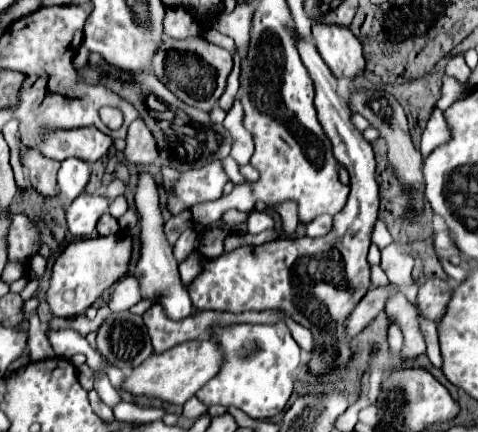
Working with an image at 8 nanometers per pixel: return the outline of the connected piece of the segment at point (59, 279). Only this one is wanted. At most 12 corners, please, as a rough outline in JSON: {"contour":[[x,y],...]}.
{"contour":[[132,235],[70,243],[48,303],[82,315],[128,273]]}

